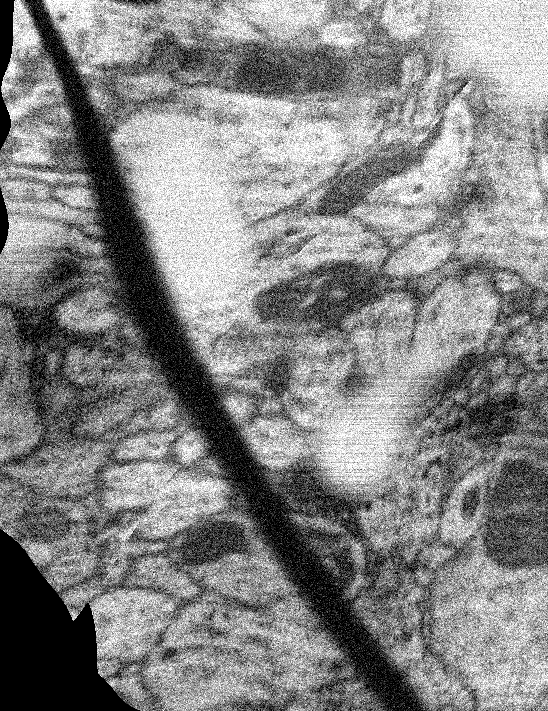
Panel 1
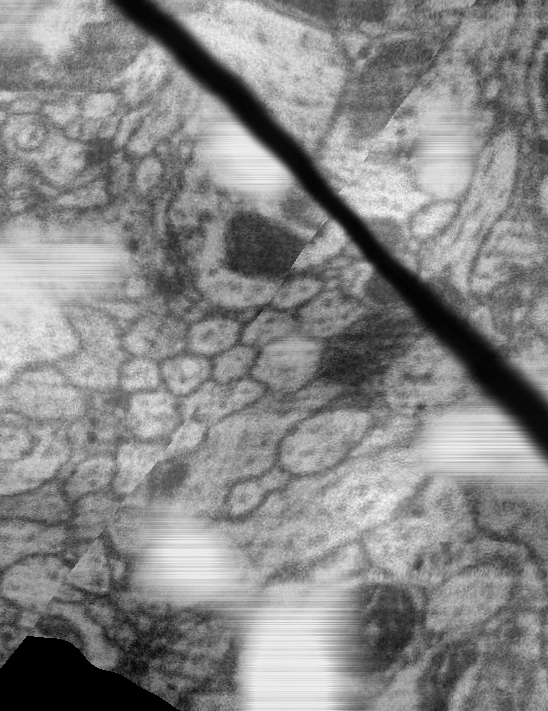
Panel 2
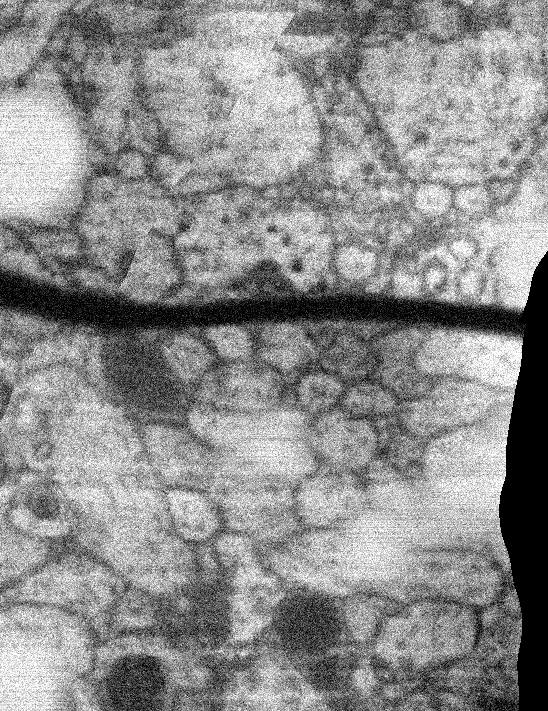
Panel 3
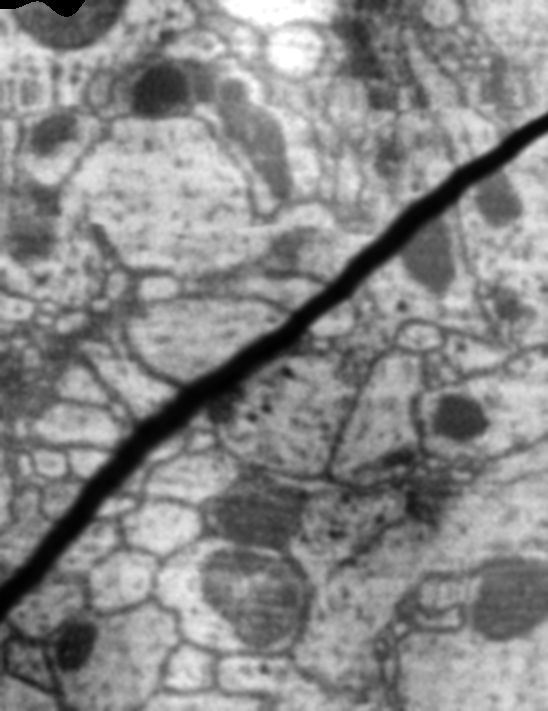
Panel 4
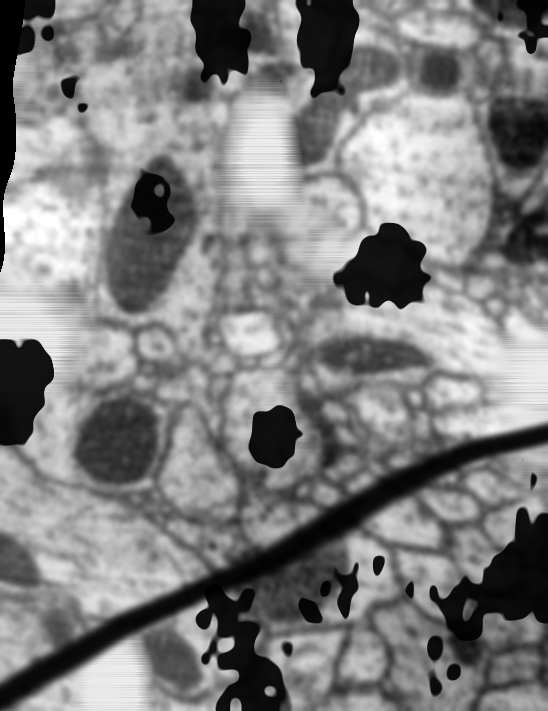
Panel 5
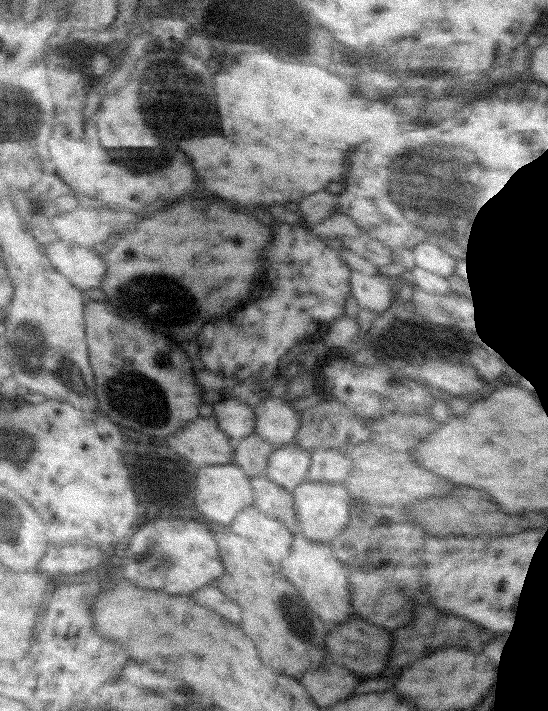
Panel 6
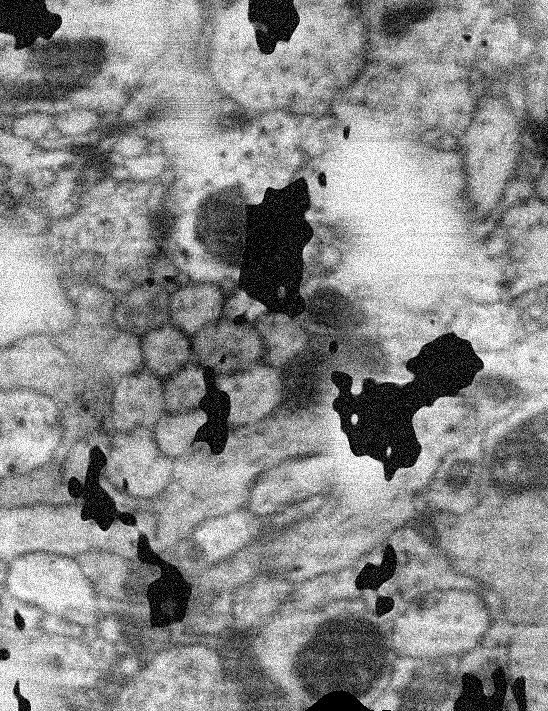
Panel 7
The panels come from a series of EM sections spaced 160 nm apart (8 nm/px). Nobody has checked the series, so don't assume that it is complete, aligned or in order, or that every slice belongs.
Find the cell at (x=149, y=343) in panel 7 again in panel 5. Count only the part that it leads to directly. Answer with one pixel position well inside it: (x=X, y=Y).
(x=449, y=505)

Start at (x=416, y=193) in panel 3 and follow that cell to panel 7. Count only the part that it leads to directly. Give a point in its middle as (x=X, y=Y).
(x=81, y=121)

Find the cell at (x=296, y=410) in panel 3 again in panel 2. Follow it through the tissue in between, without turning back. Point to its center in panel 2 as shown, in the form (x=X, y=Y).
(x=238, y=361)

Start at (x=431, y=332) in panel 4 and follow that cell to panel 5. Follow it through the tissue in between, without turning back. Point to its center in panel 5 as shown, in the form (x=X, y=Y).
(x=154, y=346)

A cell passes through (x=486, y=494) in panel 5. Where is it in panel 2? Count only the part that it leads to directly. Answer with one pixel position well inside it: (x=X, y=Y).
(x=142, y=374)

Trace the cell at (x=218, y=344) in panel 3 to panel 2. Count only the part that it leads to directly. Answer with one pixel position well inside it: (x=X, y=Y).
(x=294, y=292)

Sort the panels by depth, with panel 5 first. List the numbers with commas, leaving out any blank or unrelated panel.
5, 4, 1, 6, 2, 7, 3

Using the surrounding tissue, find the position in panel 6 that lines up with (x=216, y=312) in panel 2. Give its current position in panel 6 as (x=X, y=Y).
(x=263, y=392)

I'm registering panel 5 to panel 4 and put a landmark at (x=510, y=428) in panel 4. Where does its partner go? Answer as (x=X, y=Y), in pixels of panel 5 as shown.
(x=59, y=451)

